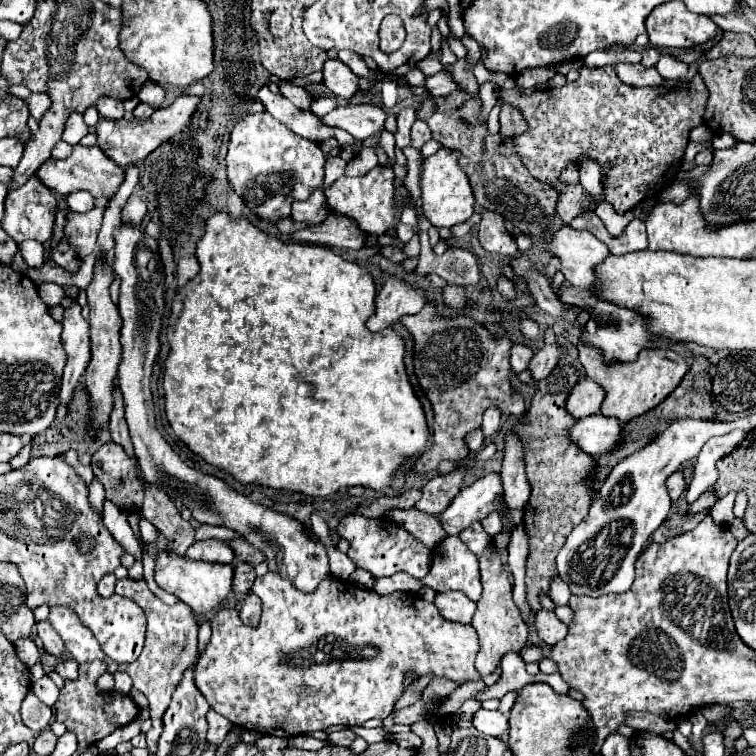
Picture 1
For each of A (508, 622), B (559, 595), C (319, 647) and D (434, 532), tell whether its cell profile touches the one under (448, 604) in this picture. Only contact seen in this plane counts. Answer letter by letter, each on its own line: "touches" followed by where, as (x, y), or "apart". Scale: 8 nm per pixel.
A: touches (474, 612)
B: apart
C: touches (446, 618)
D: apart

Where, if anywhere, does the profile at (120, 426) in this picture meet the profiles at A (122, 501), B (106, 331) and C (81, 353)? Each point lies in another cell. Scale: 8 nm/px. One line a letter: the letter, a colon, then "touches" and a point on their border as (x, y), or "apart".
A: touches (121, 446)
B: touches (112, 402)
C: apart

